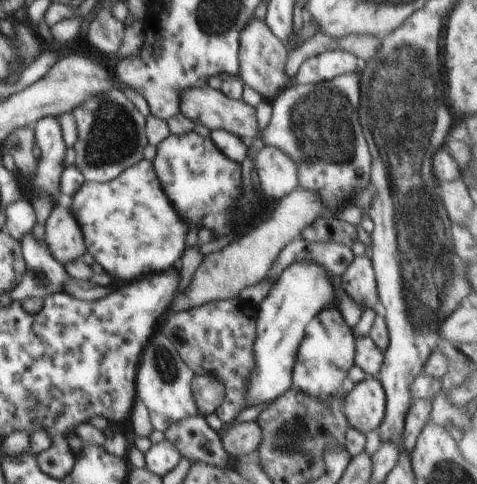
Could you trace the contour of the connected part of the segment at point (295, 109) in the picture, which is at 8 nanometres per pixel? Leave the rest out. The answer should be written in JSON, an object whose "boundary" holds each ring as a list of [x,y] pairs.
{"boundary":[[[359,68],[315,85],[289,84],[276,94],[270,124],[259,132],[266,147],[283,150],[298,164],[299,186],[320,192],[332,212],[346,204],[354,190],[370,182],[372,158],[358,122],[360,78]]]}

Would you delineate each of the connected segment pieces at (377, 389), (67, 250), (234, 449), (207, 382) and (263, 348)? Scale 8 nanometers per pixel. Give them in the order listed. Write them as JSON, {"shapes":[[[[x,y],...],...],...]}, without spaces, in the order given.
{"shapes":[[[[367,376],[348,389],[343,413],[351,428],[363,433],[378,429],[386,414],[386,394],[380,381]]],[[[59,203],[53,207],[46,220],[44,241],[50,254],[64,266],[82,258],[87,252],[73,211]]],[[[256,421],[233,424],[221,436],[223,446],[232,457],[246,457],[250,452],[258,450],[262,433]]],[[[195,374],[192,379],[192,396],[194,396],[200,415],[214,414],[220,403],[224,402],[224,384],[218,382],[214,376]]],[[[296,262],[280,274],[278,282],[260,304],[254,342],[256,370],[248,376],[246,407],[270,402],[291,389],[292,370],[306,327],[324,306],[332,307],[336,302],[336,290],[332,292],[332,288],[332,278],[314,262]]]]}

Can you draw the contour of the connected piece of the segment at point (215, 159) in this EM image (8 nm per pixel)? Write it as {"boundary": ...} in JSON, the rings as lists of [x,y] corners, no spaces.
{"boundary":[[[190,131],[188,134],[171,134],[157,146],[156,157],[153,160],[155,175],[158,177],[160,186],[163,186],[164,194],[168,195],[168,200],[172,202],[174,210],[180,214],[180,218],[188,224],[192,222],[192,230],[200,228],[210,228],[216,234],[226,234],[230,232],[230,210],[242,202],[242,166],[234,160],[226,158],[216,144],[212,142],[211,136],[200,136],[197,132]]]}

